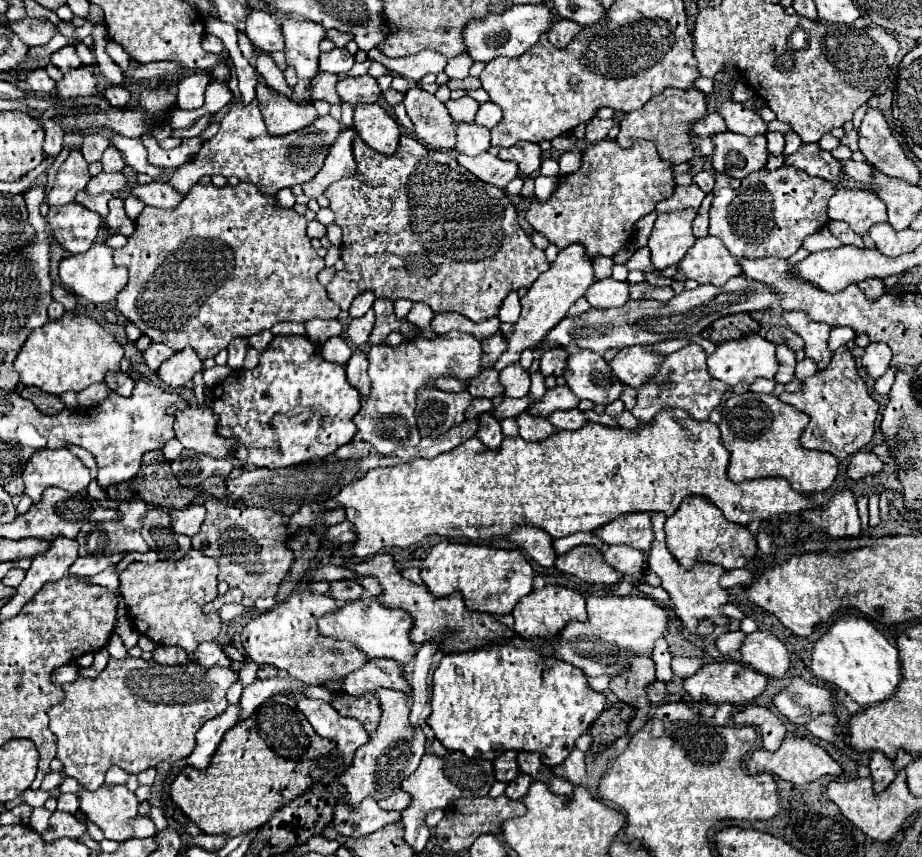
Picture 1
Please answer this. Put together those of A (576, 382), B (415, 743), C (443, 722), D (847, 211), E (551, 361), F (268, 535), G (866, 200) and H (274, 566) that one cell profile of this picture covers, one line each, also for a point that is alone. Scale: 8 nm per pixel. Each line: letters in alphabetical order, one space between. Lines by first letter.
A
B
C
D G
E
F H

